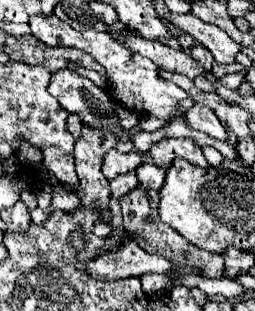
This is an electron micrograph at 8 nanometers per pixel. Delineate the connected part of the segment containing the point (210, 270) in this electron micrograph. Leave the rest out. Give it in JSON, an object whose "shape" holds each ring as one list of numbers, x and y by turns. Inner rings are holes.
{"shape":[[137,186,135,190,131,190,129,194,125,194,121,200,121,212,123,212,123,228,127,232,127,236,131,236,131,240,141,246,145,252,149,254,161,254,161,256,171,256,171,260,179,260,179,264,183,264,183,272,179,274,187,274,187,268,203,268,203,272,207,272,207,278,221,278,225,272,223,266,223,256,221,254,211,254,191,242,187,242,183,236,179,236,175,230,171,230,167,224,163,224,159,220,159,192,157,190,149,190,143,186]]}

